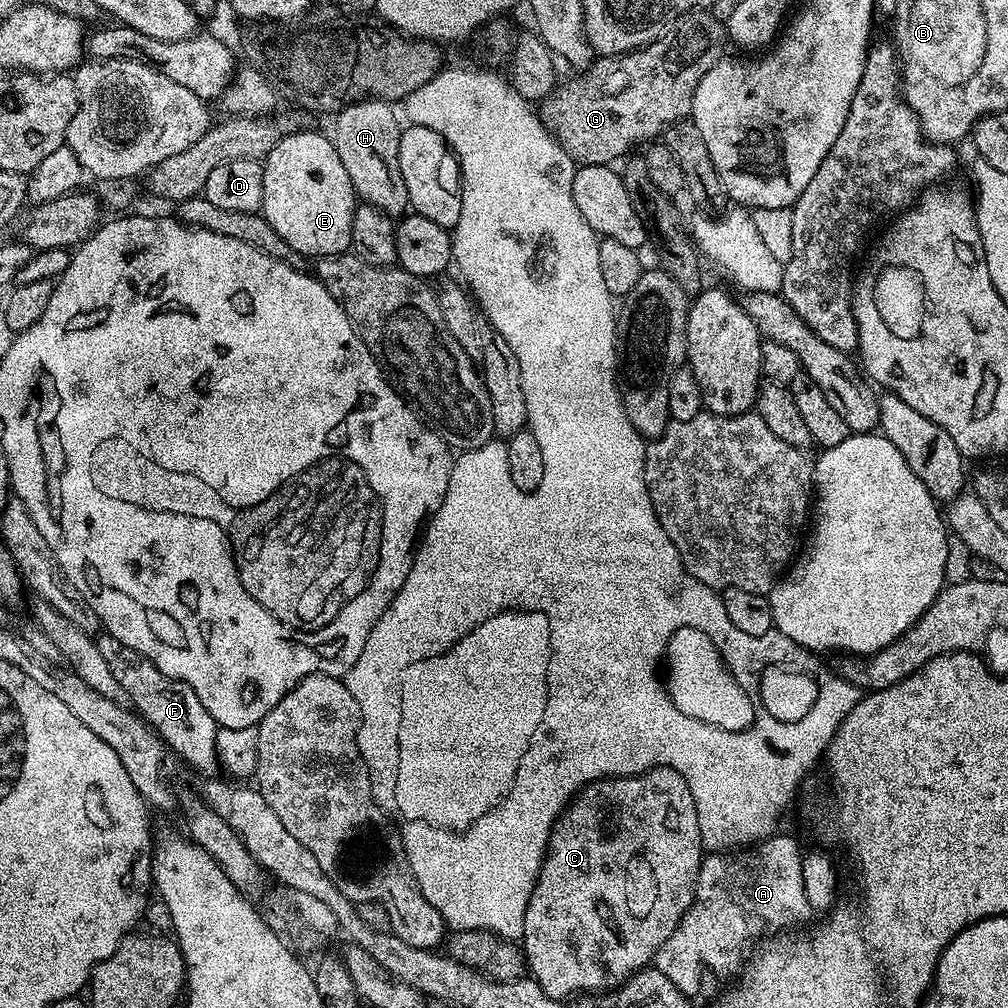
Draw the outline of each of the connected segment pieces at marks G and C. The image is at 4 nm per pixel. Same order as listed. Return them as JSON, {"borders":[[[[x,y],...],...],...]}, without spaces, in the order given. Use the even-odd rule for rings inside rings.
{"borders":[[[[711,11],[688,12],[644,48],[623,56],[600,56],[586,80],[569,88],[557,87],[539,101],[540,121],[569,154],[585,152],[589,164],[619,161],[635,144],[655,141],[660,125],[692,108],[698,82],[706,78],[708,66],[725,50],[725,25]]],[[[655,768],[636,776],[636,792],[640,792],[640,788],[648,788],[648,792],[660,792],[660,796],[668,792],[668,840],[660,840],[660,848],[668,848],[668,852],[660,852],[658,865],[648,860],[650,854],[656,852],[648,852],[642,848],[644,838],[630,838],[642,830],[626,830],[626,834],[622,834],[622,828],[616,826],[616,816],[612,814],[614,806],[606,804],[604,796],[596,792],[596,788],[604,790],[606,784],[614,784],[614,777],[583,785],[563,810],[552,830],[535,890],[523,907],[522,951],[526,957],[527,971],[531,979],[535,980],[538,986],[542,986],[544,993],[555,1000],[567,1001],[578,993],[588,994],[619,987],[655,957],[656,951],[666,942],[666,938],[670,938],[670,934],[674,934],[674,930],[680,925],[681,918],[692,905],[692,898],[696,894],[695,882],[700,875],[702,845],[698,810],[695,809],[694,795],[690,792],[686,778],[678,774],[678,770],[657,772]],[[588,794],[592,794],[590,808],[594,822],[602,822],[594,824],[592,830],[580,826],[584,810],[590,808],[578,806],[582,806],[580,802],[582,798],[586,800]],[[648,908],[658,908],[658,919],[654,916],[648,919]]]]}

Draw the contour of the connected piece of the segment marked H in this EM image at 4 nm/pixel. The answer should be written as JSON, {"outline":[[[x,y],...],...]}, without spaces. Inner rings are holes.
{"outline":[[[358,100],[340,109],[336,120],[334,143],[346,174],[354,186],[357,197],[363,203],[382,210],[393,218],[400,218],[409,211],[406,182],[402,182],[402,170],[398,162],[401,125],[396,125],[393,105],[386,100]]]}

